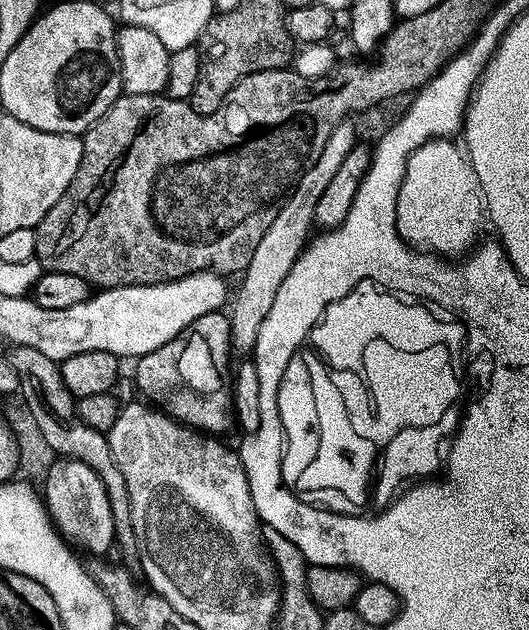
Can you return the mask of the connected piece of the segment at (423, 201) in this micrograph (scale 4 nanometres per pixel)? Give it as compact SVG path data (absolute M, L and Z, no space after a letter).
M434 137L411 150L405 162L403 183L396 200L396 230L400 237L413 248L442 257L458 257L469 252L479 240L477 237L482 219L486 217L484 192L477 172L465 152L453 143L453 140L447 138Z

